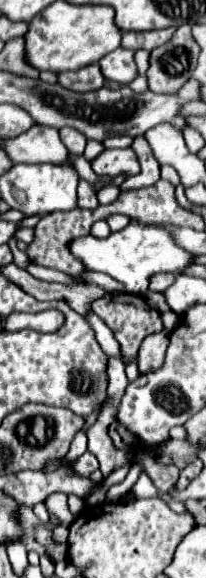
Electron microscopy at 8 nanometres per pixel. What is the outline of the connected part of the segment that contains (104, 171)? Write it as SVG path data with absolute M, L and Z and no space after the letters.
M131 148L125 150L105 150L99 158L91 162L91 168L99 176L135 176L139 172L139 162L137 156L133 154Z

